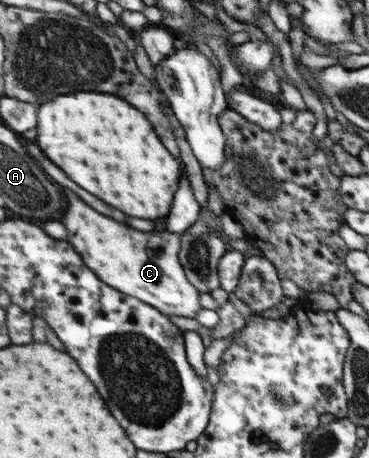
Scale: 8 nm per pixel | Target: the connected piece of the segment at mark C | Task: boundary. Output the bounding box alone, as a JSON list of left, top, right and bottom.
[64,190,202,318]

